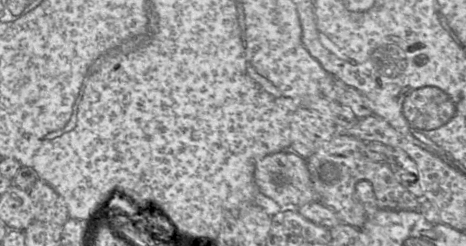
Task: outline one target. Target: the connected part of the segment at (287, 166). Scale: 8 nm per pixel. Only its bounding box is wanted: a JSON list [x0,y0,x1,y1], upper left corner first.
[254,151,317,209]

